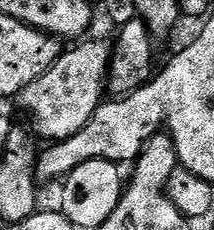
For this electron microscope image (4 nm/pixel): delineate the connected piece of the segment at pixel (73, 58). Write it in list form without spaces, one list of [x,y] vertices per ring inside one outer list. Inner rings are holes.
[[[102,39],[81,43],[74,45],[79,47],[71,51],[70,48],[63,50],[52,69],[48,69],[44,77],[36,77],[36,81],[16,97],[16,103],[26,110],[29,126],[39,140],[57,141],[80,133],[80,129],[88,125],[92,113],[96,113],[99,103],[103,102],[110,74],[111,44]]]

